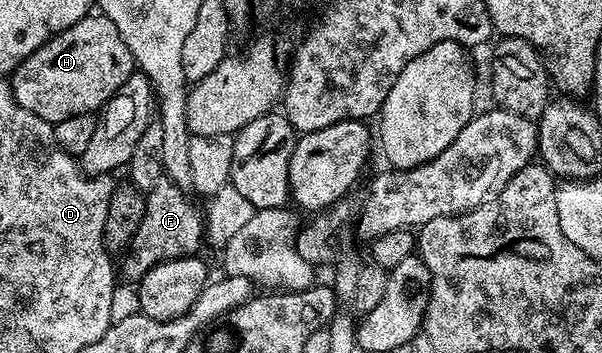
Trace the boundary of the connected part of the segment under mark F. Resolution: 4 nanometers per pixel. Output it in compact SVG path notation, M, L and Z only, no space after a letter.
M162 177L159 185L155 185L155 189L148 192L145 200L145 216L139 225L139 229L135 233L135 237L129 242L128 251L124 252L123 258L120 260L119 267L125 270L125 275L132 281L140 281L151 268L159 265L163 261L171 261L172 259L184 259L186 257L193 257L198 254L197 251L203 247L203 240L205 239L205 220L202 212L197 211L197 207L191 200L185 196L186 192L179 186L178 183L173 182L168 177Z

